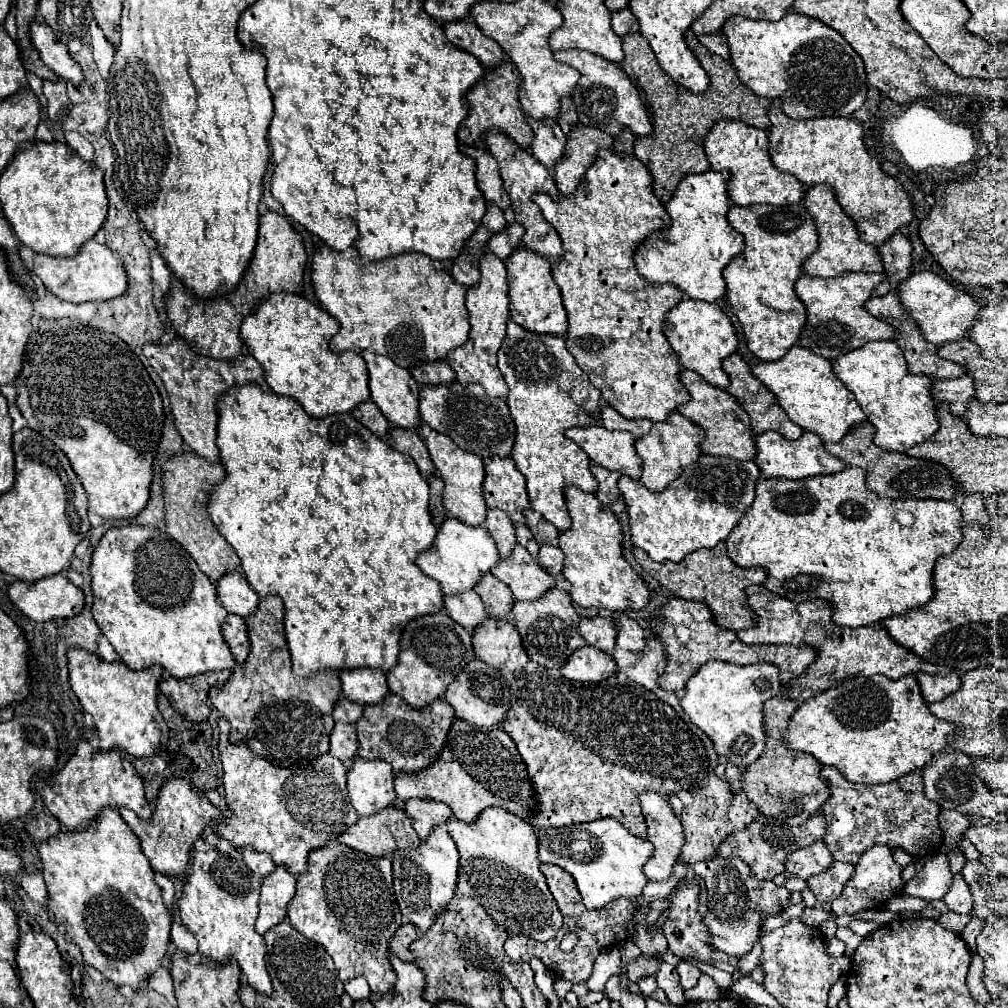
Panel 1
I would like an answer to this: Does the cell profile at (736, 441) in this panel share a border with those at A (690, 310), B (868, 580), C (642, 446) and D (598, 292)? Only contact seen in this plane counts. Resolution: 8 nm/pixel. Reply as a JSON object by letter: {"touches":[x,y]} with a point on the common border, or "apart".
{"A":{"touches":[704,379]},"B":{"touches":[755,447]},"C":{"touches":[697,425]},"D":{"touches":[685,389]}}

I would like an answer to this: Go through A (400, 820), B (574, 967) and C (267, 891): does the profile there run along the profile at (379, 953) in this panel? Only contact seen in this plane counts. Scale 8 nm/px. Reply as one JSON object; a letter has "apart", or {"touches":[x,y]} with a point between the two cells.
{"A":{"touches":[361,851]},"B":"apart","C":{"touches":[291,898]}}

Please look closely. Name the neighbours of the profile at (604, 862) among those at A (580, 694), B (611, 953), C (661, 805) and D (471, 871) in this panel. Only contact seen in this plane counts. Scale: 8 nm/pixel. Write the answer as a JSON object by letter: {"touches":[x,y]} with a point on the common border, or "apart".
{"A":{"touches":[593,820]},"B":"apart","C":{"touches":[648,859]},"D":{"touches":[537,846]}}

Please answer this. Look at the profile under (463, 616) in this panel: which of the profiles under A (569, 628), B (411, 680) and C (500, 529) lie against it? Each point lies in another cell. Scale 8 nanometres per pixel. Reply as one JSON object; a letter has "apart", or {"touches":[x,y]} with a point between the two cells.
{"A":"apart","B":{"touches":[456,621]},"C":"apart"}

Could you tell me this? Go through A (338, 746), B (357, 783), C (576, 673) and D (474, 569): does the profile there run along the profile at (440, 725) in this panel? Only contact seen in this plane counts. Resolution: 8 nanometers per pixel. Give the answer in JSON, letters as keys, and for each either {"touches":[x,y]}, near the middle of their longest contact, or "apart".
{"A":{"touches":[357,739]},"B":{"touches":[377,759]},"C":"apart","D":"apart"}

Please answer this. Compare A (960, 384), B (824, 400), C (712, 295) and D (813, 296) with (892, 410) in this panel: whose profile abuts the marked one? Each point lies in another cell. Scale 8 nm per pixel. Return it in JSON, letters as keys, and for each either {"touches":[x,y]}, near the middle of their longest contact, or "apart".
{"A":{"touches":[930,391]},"B":{"touches":[848,390]},"C":"apart","D":{"touches":[861,346]}}

